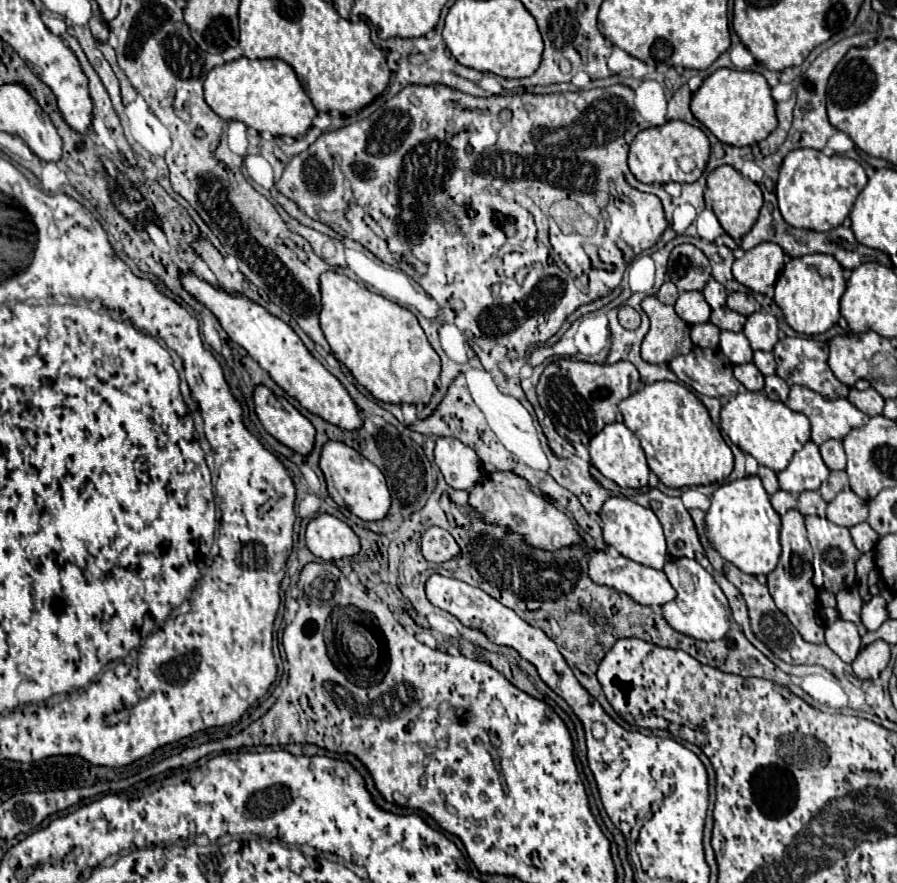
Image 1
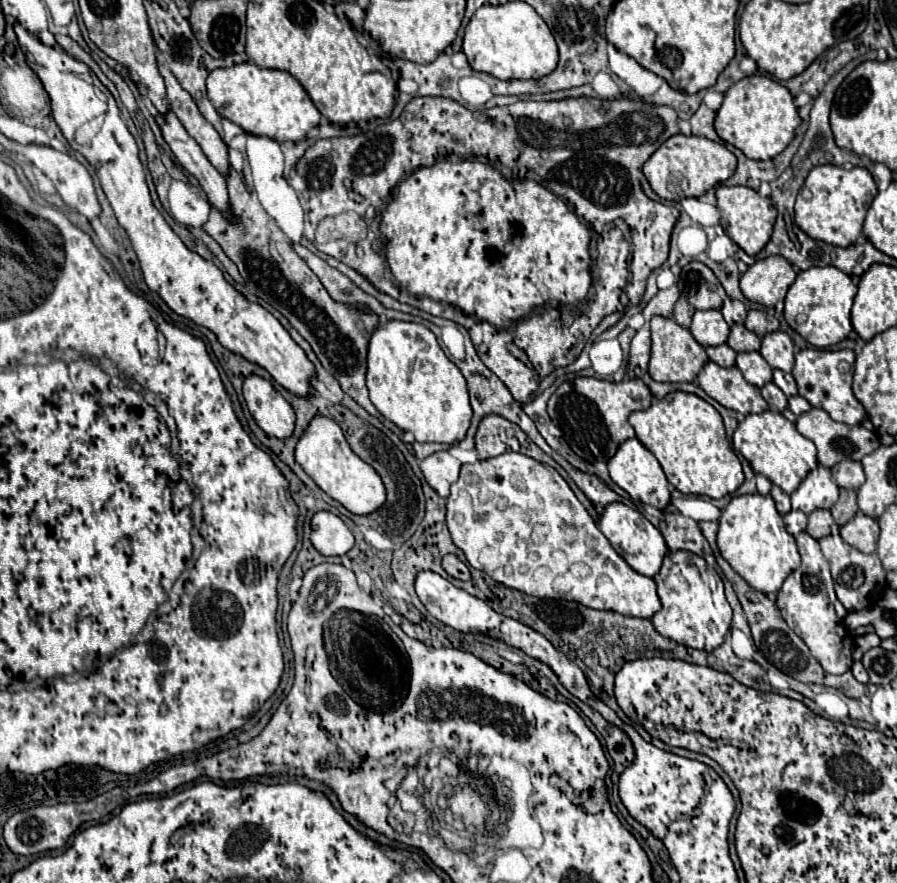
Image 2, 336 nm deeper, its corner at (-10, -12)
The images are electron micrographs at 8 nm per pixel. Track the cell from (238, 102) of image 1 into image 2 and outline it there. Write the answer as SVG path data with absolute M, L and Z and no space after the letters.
M242 62L232 68L212 70L206 86L208 98L220 116L228 118L250 134L268 136L276 142L304 140L322 118L302 84L284 70L268 70L258 68L254 62Z

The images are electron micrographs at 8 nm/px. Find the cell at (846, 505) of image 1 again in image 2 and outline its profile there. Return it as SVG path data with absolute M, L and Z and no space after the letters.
M858 512L848 524L840 528L840 536L860 552L876 552L876 542L878 542L878 522L862 512Z

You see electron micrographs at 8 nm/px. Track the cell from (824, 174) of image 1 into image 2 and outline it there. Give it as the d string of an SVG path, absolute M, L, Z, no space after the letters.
M822 164L822 166L816 166L816 168L810 170L806 182L799 190L796 197L794 220L814 240L822 240L822 242L828 242L828 244L834 244L834 246L850 246L862 234L862 224L864 224L868 206L872 204L876 194L878 194L876 182L866 168L856 166L856 168L850 168L850 170L844 170L844 168L834 166L834 164Z

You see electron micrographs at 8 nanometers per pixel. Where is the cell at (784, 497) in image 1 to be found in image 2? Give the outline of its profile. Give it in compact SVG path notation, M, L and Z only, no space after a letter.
M790 510L788 514L784 514L784 524L788 528L790 534L798 534L802 530L806 530L806 522L808 522L808 516L804 512L798 512L798 510Z

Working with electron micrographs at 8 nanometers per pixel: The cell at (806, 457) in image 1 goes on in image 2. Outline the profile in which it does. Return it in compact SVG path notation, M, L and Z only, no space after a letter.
M824 466L814 468L800 482L798 490L792 492L792 508L810 514L818 508L830 508L838 500L838 484L832 478L832 472Z

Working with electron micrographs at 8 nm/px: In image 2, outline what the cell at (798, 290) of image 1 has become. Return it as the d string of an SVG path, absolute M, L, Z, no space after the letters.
M834 266L824 268L808 268L798 274L794 284L788 288L786 300L784 300L784 318L806 342L810 342L816 348L826 348L832 344L838 344L844 340L850 330L850 312L852 300L856 296L856 284L851 276L844 274L842 270Z

